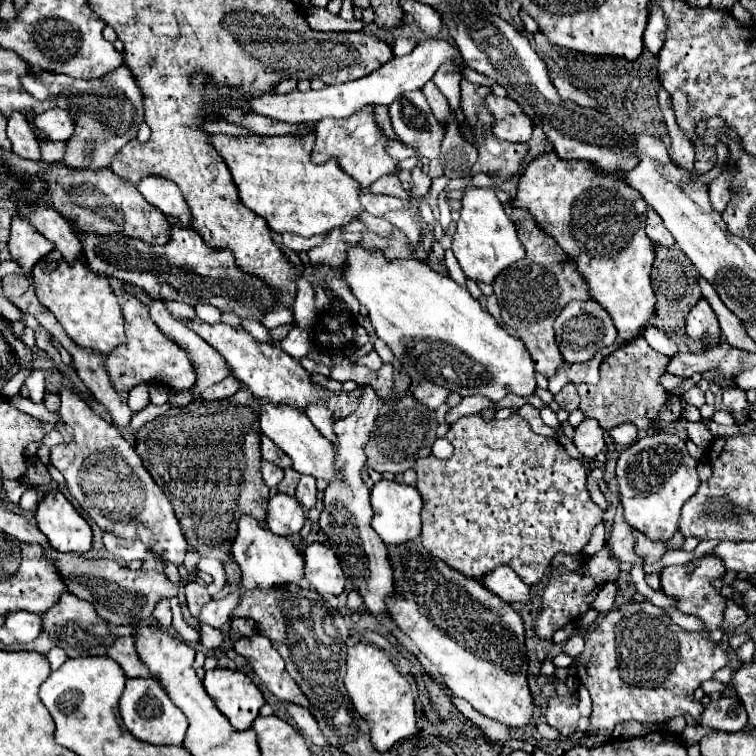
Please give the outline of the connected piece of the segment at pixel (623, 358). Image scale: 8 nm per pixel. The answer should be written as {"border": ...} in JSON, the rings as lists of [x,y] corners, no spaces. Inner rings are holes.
{"border":[[[638,336],[620,346],[616,352],[606,356],[600,364],[600,382],[596,386],[580,384],[578,394],[582,398],[580,410],[584,410],[586,418],[594,418],[600,422],[604,430],[610,430],[612,426],[630,422],[638,430],[648,430],[650,420],[646,418],[648,408],[662,408],[662,404],[668,400],[666,390],[658,384],[658,378],[666,372],[670,358],[656,352],[648,346],[648,342]]]}

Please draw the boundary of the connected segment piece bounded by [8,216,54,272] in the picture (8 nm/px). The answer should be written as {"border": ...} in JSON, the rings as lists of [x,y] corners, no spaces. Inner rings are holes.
{"border":[[[14,216],[12,226],[10,226],[10,240],[8,240],[10,256],[14,262],[18,262],[26,272],[32,272],[32,266],[48,254],[54,244],[48,242],[38,230],[30,226],[26,218]]]}

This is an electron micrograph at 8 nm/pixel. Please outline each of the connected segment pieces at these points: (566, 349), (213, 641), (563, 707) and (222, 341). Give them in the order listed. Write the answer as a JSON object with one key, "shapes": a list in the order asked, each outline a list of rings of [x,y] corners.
{"shapes":[[[[586,300],[586,302],[570,302],[556,318],[554,322],[556,330],[556,342],[560,346],[560,352],[566,362],[586,362],[590,360],[600,348],[610,346],[616,340],[616,328],[612,324],[610,314],[596,302],[596,300]]],[[[200,624],[200,632],[202,632],[200,634],[200,642],[206,648],[210,648],[210,650],[220,648],[220,644],[222,644],[222,632],[218,628],[212,628],[208,624]]],[[[550,694],[550,700],[544,710],[546,722],[558,730],[562,738],[572,736],[578,732],[578,720],[580,720],[580,710],[578,710],[578,694],[568,694],[568,696],[558,696]]],[[[188,320],[188,328],[194,330],[196,334],[200,334],[200,338],[204,338],[212,348],[216,348],[222,354],[222,358],[228,362],[232,374],[258,398],[268,398],[276,404],[284,402],[284,404],[298,406],[298,408],[306,408],[310,402],[324,400],[324,402],[328,402],[336,420],[350,416],[358,408],[360,390],[354,390],[350,394],[346,394],[346,392],[336,394],[336,392],[324,390],[320,386],[314,386],[310,380],[310,374],[300,366],[300,362],[294,360],[292,356],[288,356],[286,352],[282,352],[278,344],[258,342],[244,328],[232,328],[230,324],[224,324],[224,322],[206,324],[206,322]]]]}

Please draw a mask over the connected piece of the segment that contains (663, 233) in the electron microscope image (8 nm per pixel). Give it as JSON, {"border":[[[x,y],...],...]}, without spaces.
{"border":[[[648,208],[646,234],[648,234],[648,238],[650,238],[654,244],[660,244],[660,246],[672,246],[672,244],[674,244],[672,234],[668,232],[668,228],[662,224],[662,218],[660,218],[652,208]]]}

